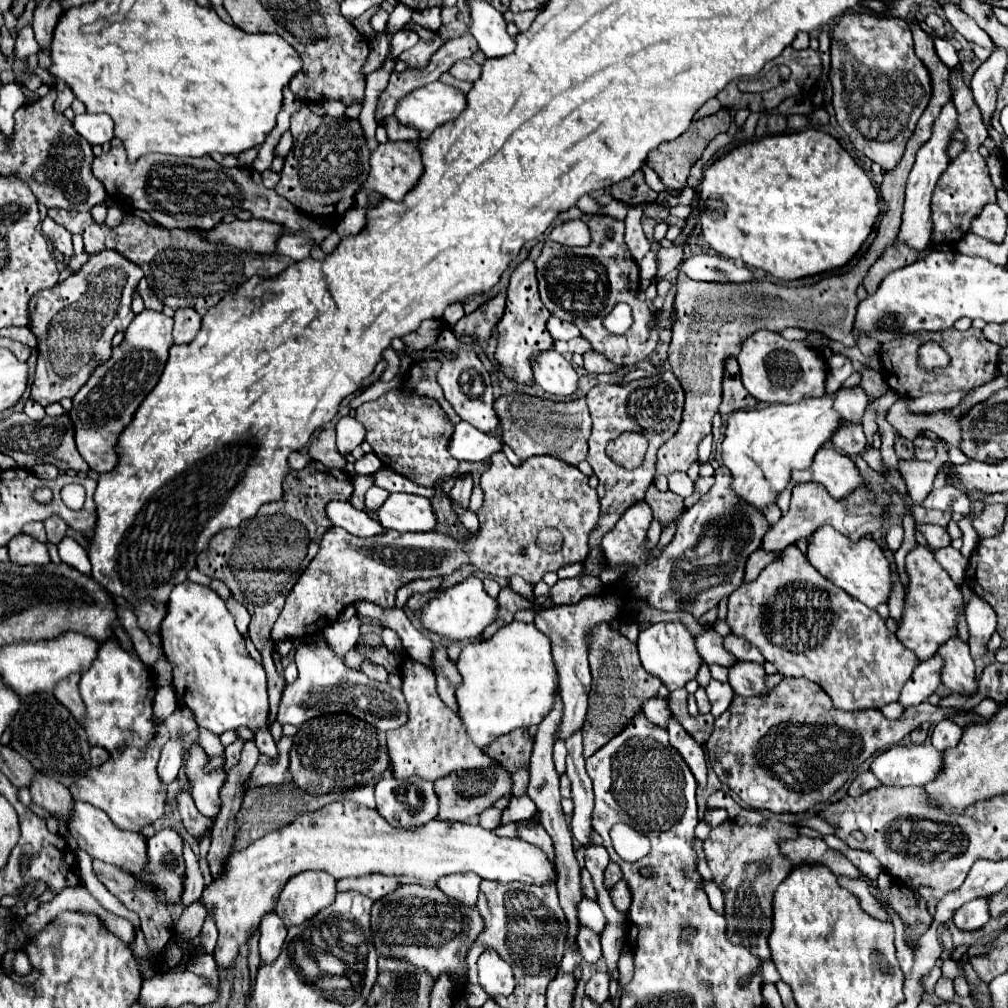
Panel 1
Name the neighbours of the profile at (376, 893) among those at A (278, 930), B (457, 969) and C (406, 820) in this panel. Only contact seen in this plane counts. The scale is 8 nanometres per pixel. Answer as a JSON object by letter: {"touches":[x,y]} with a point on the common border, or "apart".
{"A":"apart","B":{"touches":[387,894]},"C":"apart"}

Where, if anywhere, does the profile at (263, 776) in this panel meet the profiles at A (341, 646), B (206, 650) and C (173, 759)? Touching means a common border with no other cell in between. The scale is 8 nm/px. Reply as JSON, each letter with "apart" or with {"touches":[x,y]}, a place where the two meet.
{"A":"apart","B":{"touches":[271,755]},"C":"apart"}

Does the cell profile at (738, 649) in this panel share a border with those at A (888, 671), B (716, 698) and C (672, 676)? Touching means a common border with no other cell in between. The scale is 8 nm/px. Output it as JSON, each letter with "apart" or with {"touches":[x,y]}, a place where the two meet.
{"A":{"touches":[752,644]},"B":"apart","C":"apart"}

